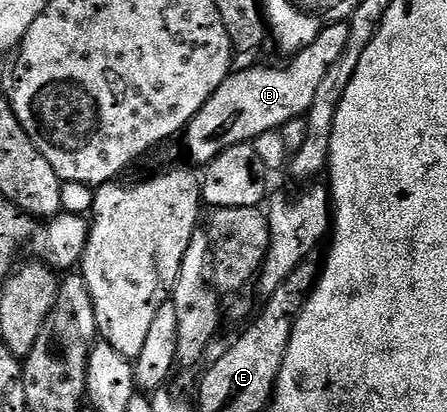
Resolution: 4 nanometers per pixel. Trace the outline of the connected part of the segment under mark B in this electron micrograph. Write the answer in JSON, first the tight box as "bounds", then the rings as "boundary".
{"bounds":[184,21,350,167],"boundary":[[[345,21],[326,26],[320,35],[316,35],[316,39],[312,39],[312,43],[293,54],[283,69],[242,69],[239,73],[238,70],[231,72],[184,130],[186,149],[191,159],[205,167],[228,147],[252,143],[257,137],[282,131],[289,121],[297,117],[298,120],[305,118],[328,67],[340,59],[340,54],[348,44],[349,30],[350,26]]]}

